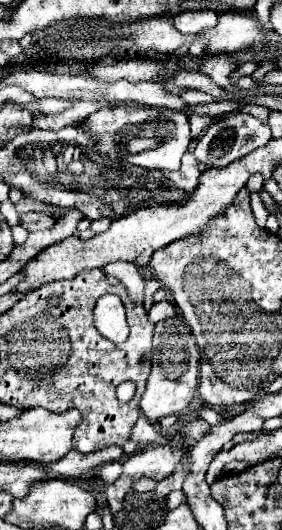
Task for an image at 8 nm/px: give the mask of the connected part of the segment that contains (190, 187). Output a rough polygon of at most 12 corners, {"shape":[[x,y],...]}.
{"shape":[[188,150],[176,172],[164,172],[176,188],[194,192],[198,184],[198,164]]}

